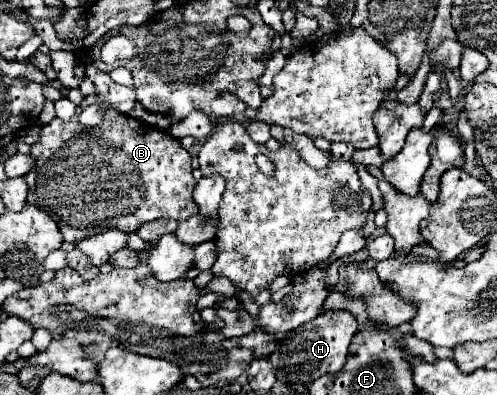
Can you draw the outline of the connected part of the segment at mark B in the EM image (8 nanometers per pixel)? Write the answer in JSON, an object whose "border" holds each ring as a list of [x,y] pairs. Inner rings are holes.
{"border":[[[114,109],[104,111],[102,123],[94,127],[86,127],[78,117],[76,119],[65,123],[55,117],[50,125],[42,129],[40,143],[32,145],[36,167],[32,167],[32,171],[24,177],[30,187],[28,203],[52,215],[68,243],[82,241],[84,237],[92,237],[108,229],[132,233],[148,221],[184,221],[198,213],[196,203],[192,201],[192,187],[196,185],[192,177],[192,157],[168,131],[156,129]]]}

